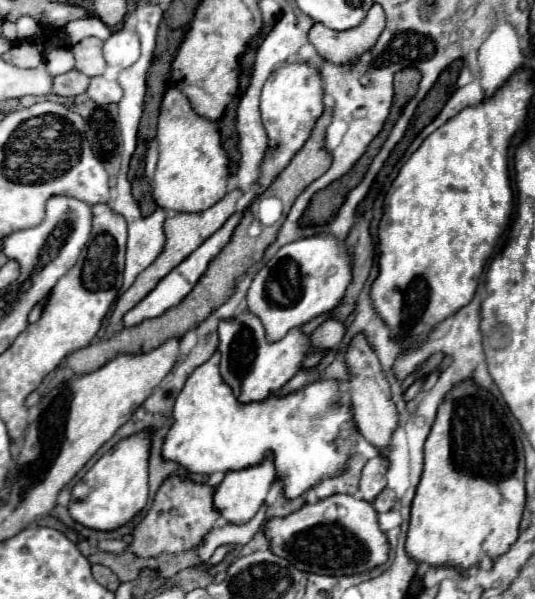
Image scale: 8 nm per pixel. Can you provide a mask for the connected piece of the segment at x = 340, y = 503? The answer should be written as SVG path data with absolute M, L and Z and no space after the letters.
M335 494L315 504L305 504L285 518L267 520L265 538L269 540L271 552L287 558L297 570L313 574L361 574L385 564L389 558L389 540L379 528L375 508L349 494Z

